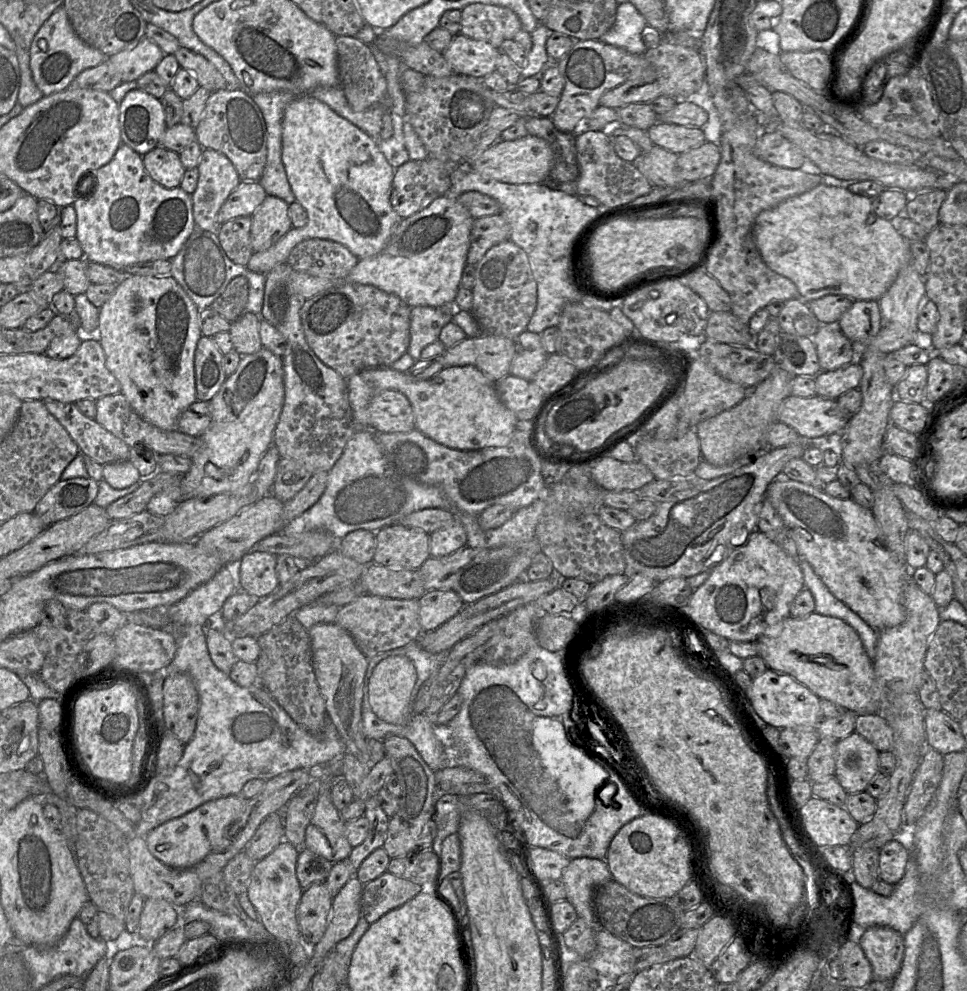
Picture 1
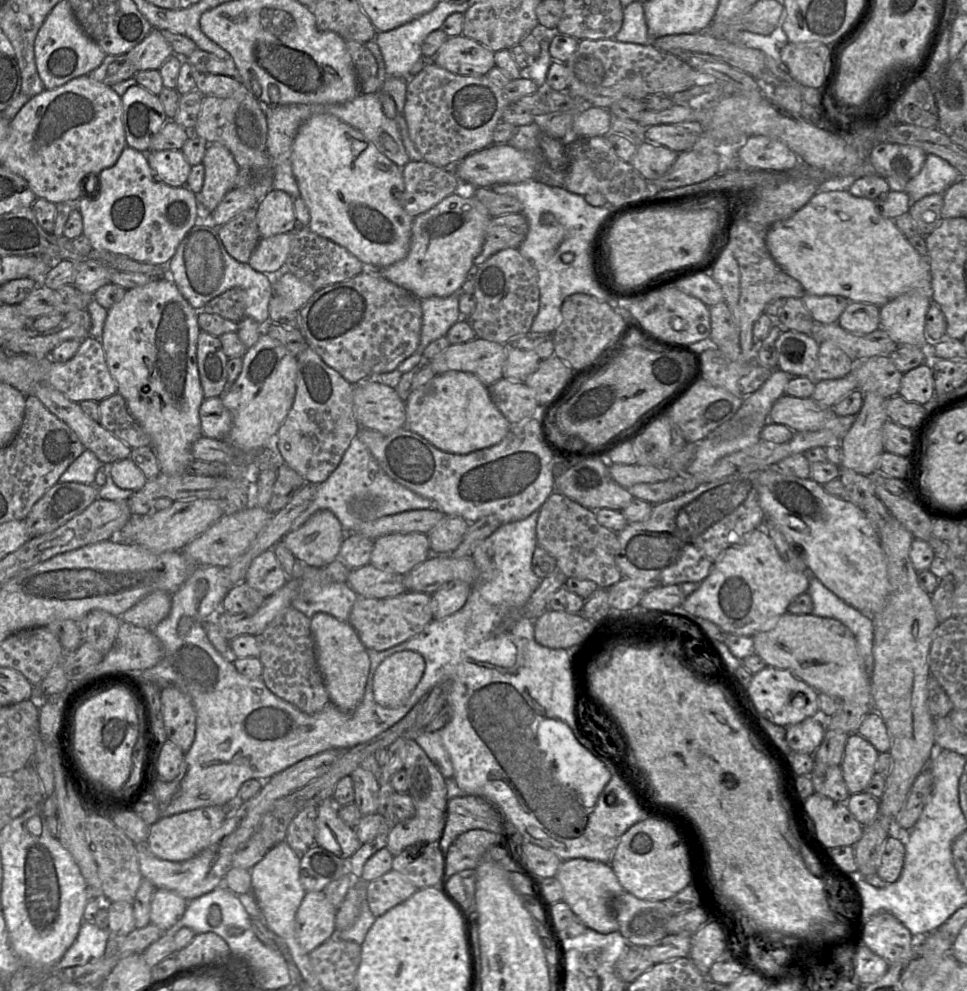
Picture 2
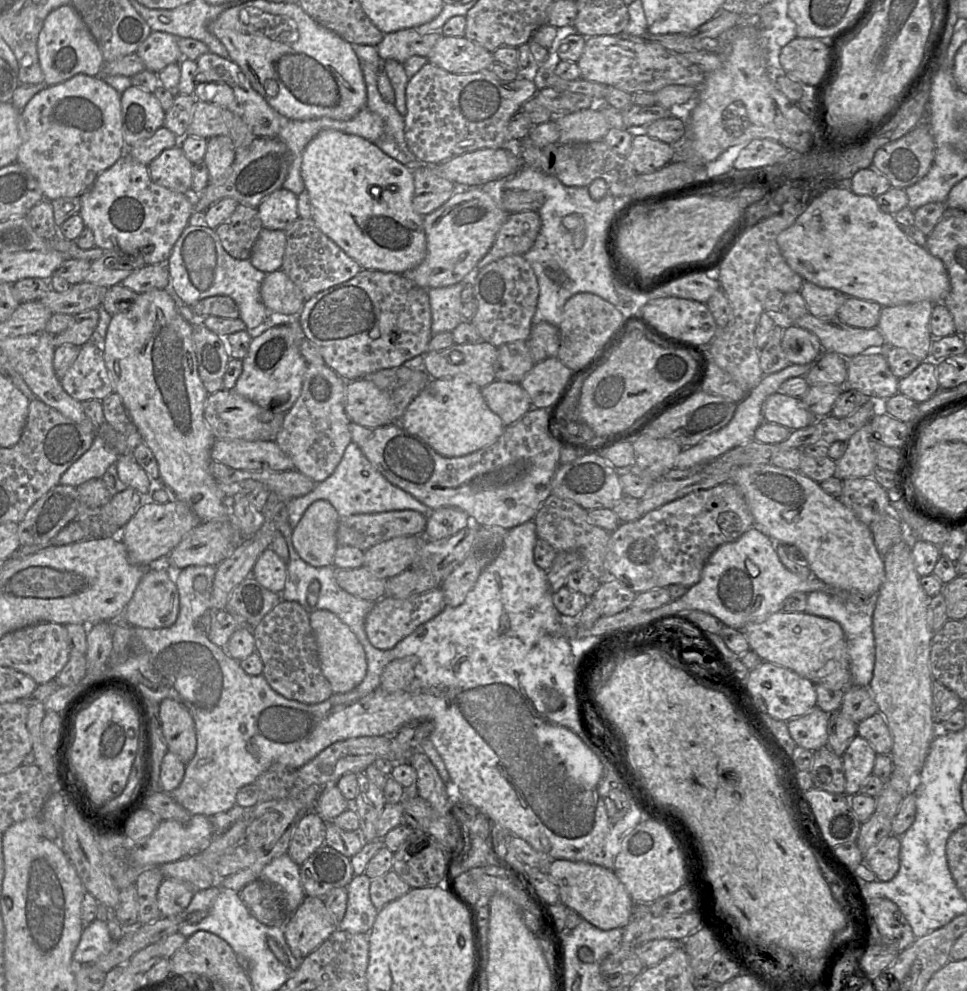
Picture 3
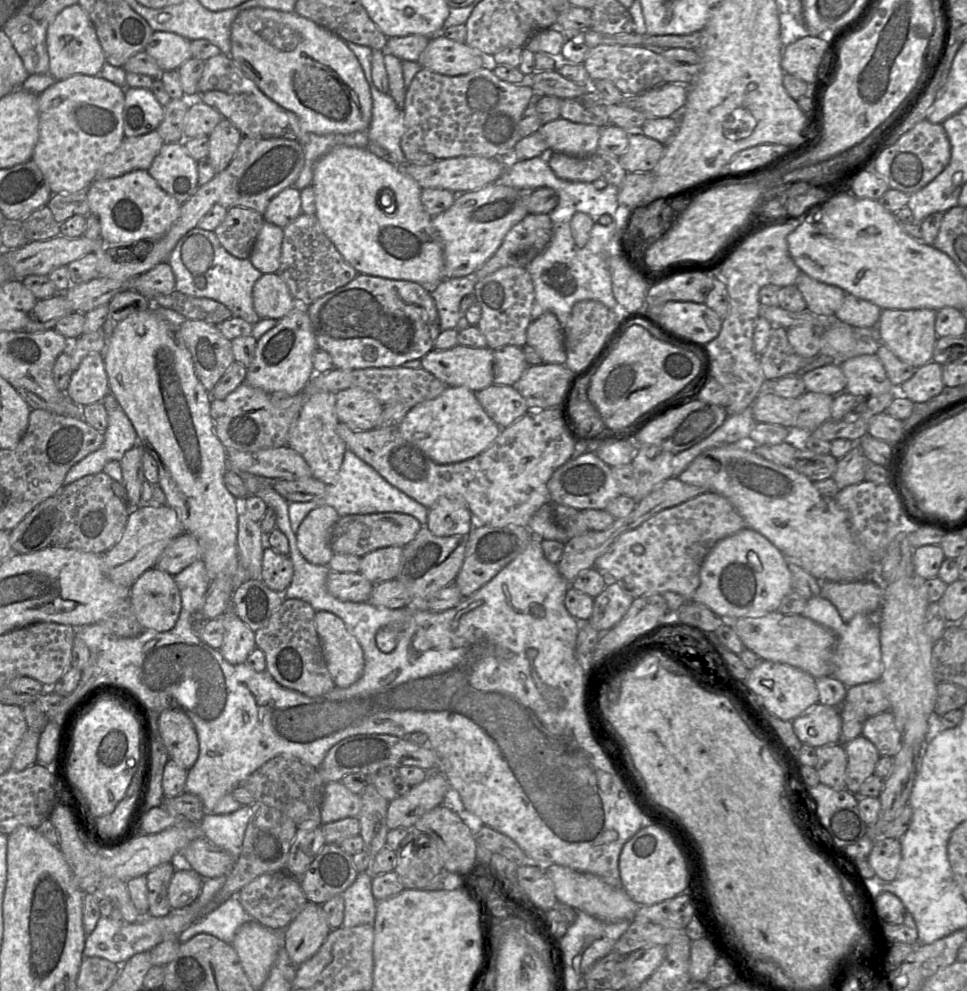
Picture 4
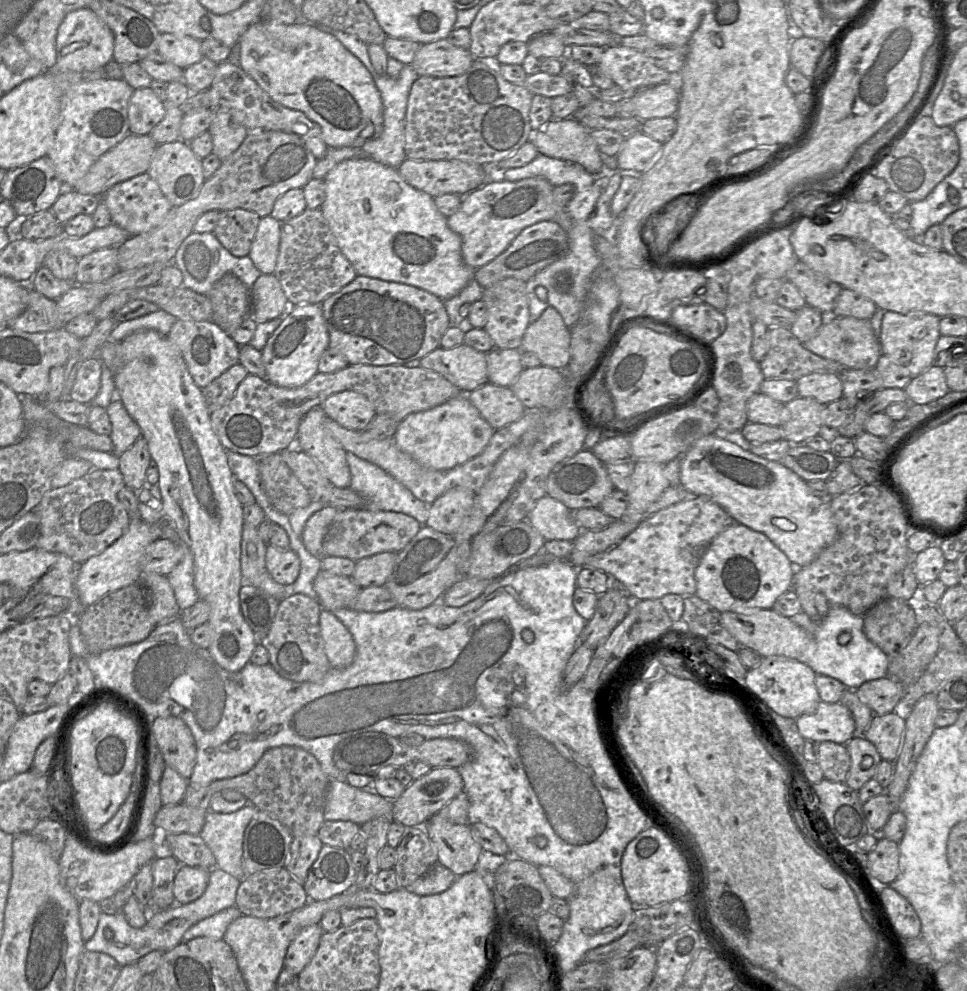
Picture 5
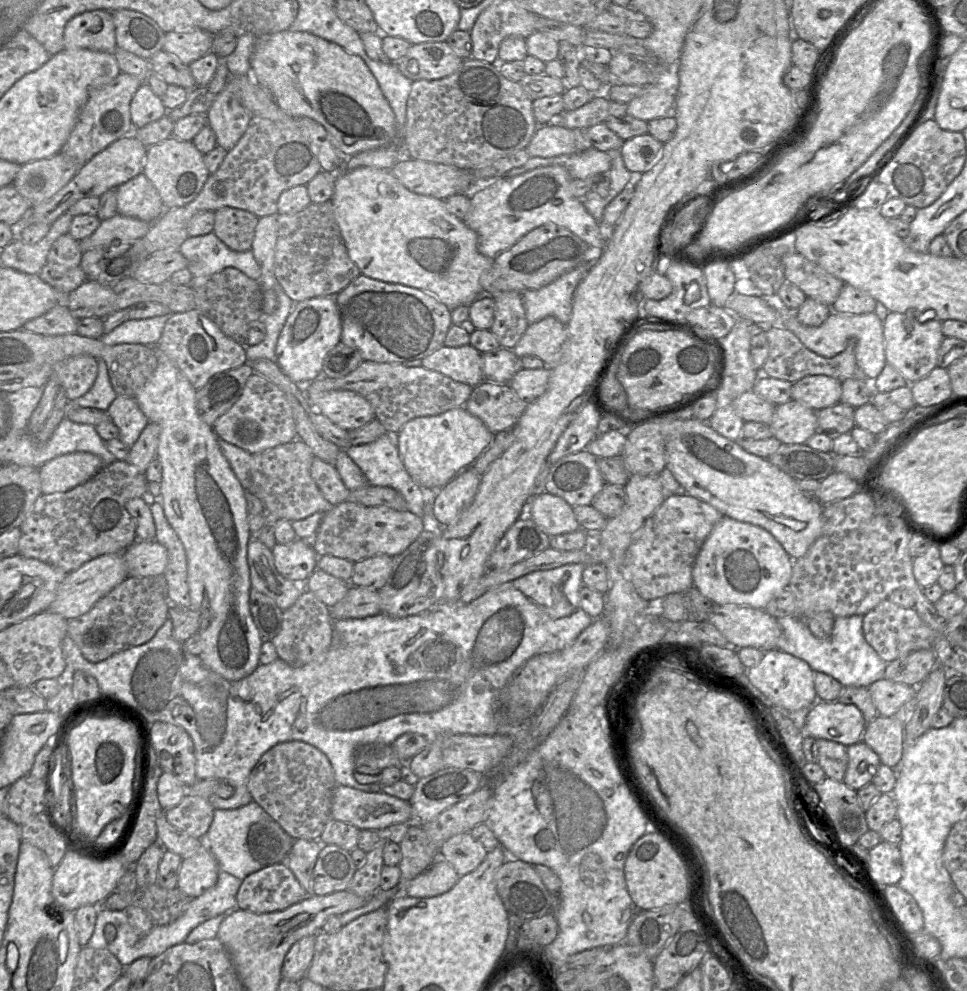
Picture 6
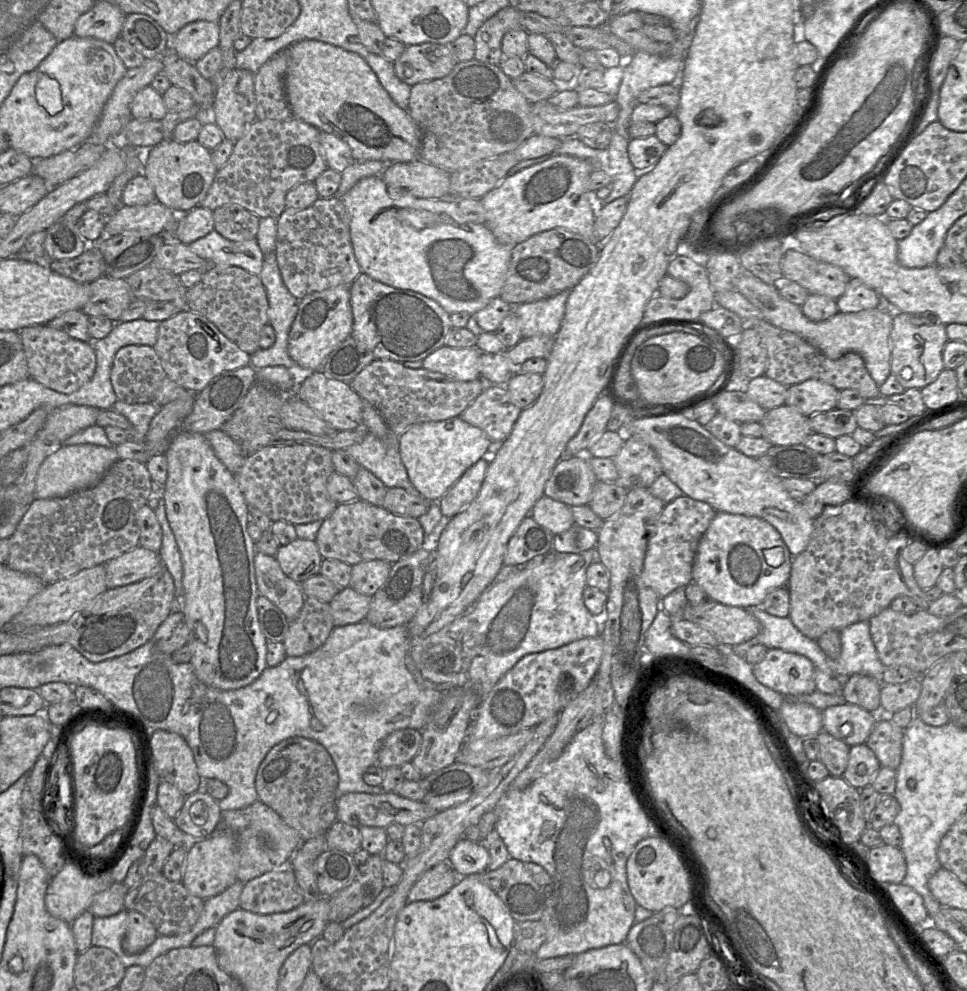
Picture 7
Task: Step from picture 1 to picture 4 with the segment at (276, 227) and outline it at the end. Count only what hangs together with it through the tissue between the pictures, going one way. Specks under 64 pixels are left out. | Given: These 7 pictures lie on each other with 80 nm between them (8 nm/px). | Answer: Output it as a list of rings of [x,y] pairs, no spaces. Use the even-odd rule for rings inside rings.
[[[289,187],[280,191],[270,200],[262,216],[264,221],[284,228],[301,213],[300,190]]]

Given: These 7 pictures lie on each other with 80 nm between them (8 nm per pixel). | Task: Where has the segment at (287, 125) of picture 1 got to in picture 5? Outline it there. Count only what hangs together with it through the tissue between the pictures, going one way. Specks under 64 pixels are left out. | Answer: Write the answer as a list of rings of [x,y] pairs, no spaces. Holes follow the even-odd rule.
[[[372,158],[347,159],[335,165],[325,175],[323,180],[325,184],[325,199],[320,207],[321,213],[333,234],[339,249],[352,264],[357,275],[415,286],[430,292],[443,301],[456,296],[472,279],[474,279],[474,272],[476,269],[466,265],[462,258],[461,237],[448,227],[447,217],[438,211],[434,203],[434,197],[426,192],[417,190],[408,184],[401,177],[397,168],[389,167]],[[269,216],[261,217],[248,254],[262,274],[274,274],[280,246],[281,222]]]

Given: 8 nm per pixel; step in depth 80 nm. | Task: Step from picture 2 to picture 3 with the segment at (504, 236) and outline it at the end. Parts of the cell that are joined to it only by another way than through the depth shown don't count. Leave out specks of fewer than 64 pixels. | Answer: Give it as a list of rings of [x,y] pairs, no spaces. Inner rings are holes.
[[[537,212],[511,213],[501,226],[487,254],[478,262],[481,270],[486,265],[510,255],[524,255],[539,234],[541,218]]]

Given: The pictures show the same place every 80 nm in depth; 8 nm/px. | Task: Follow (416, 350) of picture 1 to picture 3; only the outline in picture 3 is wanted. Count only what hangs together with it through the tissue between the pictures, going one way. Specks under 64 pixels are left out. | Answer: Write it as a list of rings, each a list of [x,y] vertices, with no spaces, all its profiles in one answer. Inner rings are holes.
[[[459,282],[451,286],[427,290],[433,335],[452,332],[461,322],[470,321],[462,315],[463,302],[461,294],[465,286],[465,282]]]

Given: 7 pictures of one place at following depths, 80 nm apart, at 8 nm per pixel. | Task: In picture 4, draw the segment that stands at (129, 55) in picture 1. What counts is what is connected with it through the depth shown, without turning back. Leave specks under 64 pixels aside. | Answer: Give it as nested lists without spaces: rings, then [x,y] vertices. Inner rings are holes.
[[[155,31],[145,52],[155,59],[163,71],[178,70],[192,58],[190,41],[175,33]]]

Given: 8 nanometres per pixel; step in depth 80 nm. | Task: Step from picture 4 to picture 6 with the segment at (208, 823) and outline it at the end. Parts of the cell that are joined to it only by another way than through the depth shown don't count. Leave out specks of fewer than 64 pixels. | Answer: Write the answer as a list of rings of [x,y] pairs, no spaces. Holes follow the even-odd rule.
[[[254,801],[236,809],[215,809],[213,821],[207,833],[199,840],[215,857],[220,871],[224,871],[240,880],[264,868],[250,854],[247,836],[251,825],[262,820],[272,819],[266,811]]]

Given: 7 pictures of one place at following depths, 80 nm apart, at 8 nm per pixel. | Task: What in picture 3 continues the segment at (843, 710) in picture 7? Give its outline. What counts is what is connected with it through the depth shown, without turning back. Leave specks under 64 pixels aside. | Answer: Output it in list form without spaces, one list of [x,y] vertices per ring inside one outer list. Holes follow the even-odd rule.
[[[817,706],[806,714],[787,721],[787,727],[797,746],[816,751],[827,745],[829,714]]]

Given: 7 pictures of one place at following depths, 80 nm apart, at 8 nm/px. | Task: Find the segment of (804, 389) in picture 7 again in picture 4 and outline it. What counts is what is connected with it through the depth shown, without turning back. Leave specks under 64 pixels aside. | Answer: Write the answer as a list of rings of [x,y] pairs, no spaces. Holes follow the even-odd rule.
[[[831,363],[801,375],[806,391],[836,396],[846,391],[846,377],[839,363]]]

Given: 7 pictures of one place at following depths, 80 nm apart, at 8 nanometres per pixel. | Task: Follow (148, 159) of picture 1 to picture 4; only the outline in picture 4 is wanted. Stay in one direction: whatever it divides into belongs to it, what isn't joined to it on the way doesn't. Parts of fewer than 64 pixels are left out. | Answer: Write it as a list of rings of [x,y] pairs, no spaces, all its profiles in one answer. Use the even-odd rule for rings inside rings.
[[[168,142],[147,171],[165,192],[183,204],[199,187],[197,163],[183,142]]]

